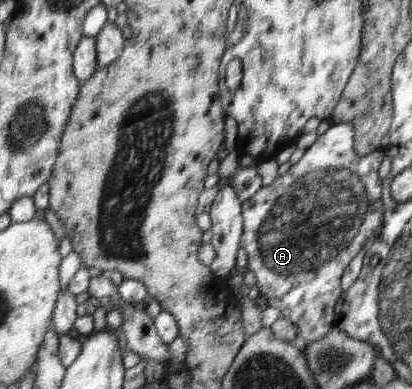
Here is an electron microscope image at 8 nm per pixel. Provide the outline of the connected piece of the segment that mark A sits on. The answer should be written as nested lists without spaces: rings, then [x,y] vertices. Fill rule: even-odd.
[[[333,123],[330,128],[318,136],[317,140],[308,148],[300,158],[291,166],[288,173],[276,178],[272,184],[263,186],[252,198],[241,203],[241,216],[243,218],[243,233],[240,246],[246,251],[248,259],[248,269],[256,277],[256,286],[260,294],[267,298],[269,306],[278,308],[282,317],[288,317],[299,330],[295,343],[301,348],[311,342],[320,340],[333,326],[335,320],[335,304],[343,293],[340,281],[344,270],[351,262],[352,258],[360,252],[367,241],[375,235],[376,228],[383,224],[384,206],[381,202],[382,183],[379,180],[378,166],[380,158],[361,158],[354,151],[354,128],[350,123]]]

